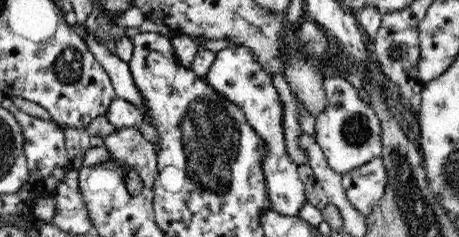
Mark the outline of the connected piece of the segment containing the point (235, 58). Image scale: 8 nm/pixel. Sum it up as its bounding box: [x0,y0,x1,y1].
[202,45,308,216]

